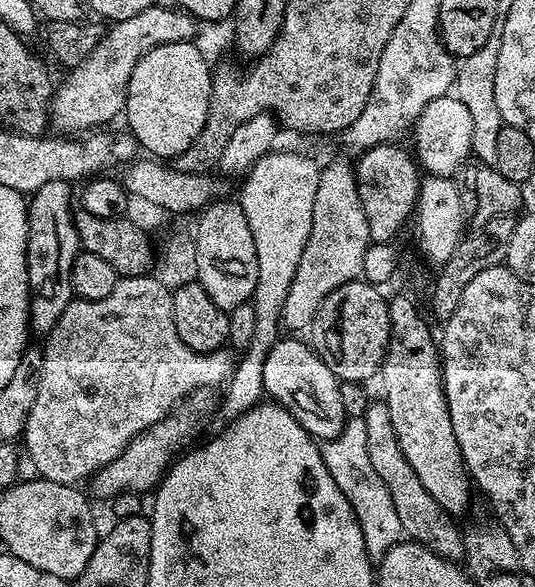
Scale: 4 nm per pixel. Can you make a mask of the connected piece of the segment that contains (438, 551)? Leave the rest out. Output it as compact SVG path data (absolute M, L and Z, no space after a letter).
M384 401L370 402L363 416L367 425L367 457L371 457L371 466L375 473L387 485L387 493L391 493L391 501L395 505L395 513L399 513L399 525L402 532L410 540L422 543L439 557L454 561L464 560L465 536L462 528L457 528L454 516L447 514L443 505L423 489L419 477L415 477L415 469L403 457L403 449L399 449L399 441L395 437L395 425L391 425L391 409L387 409Z

